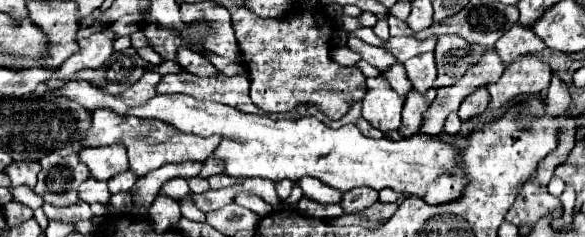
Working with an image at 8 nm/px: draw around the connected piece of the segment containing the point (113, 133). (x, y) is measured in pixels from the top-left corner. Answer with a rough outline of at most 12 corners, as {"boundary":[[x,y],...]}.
{"boundary":[[115,115],[85,145],[123,143],[129,171],[205,161],[219,137],[177,133],[163,121]]}

